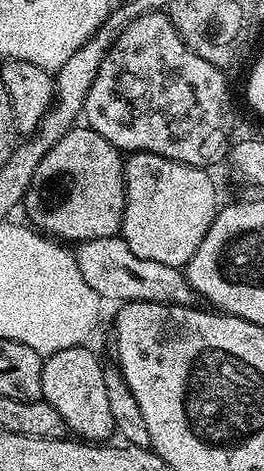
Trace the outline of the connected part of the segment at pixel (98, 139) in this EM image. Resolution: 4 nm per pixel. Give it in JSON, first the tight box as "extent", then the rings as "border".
{"extent":[23,124,125,244],"border":[[[79,124],[67,131],[37,164],[33,180],[23,197],[26,221],[34,229],[67,244],[114,238],[123,229],[125,184],[124,155],[105,136]]]}

